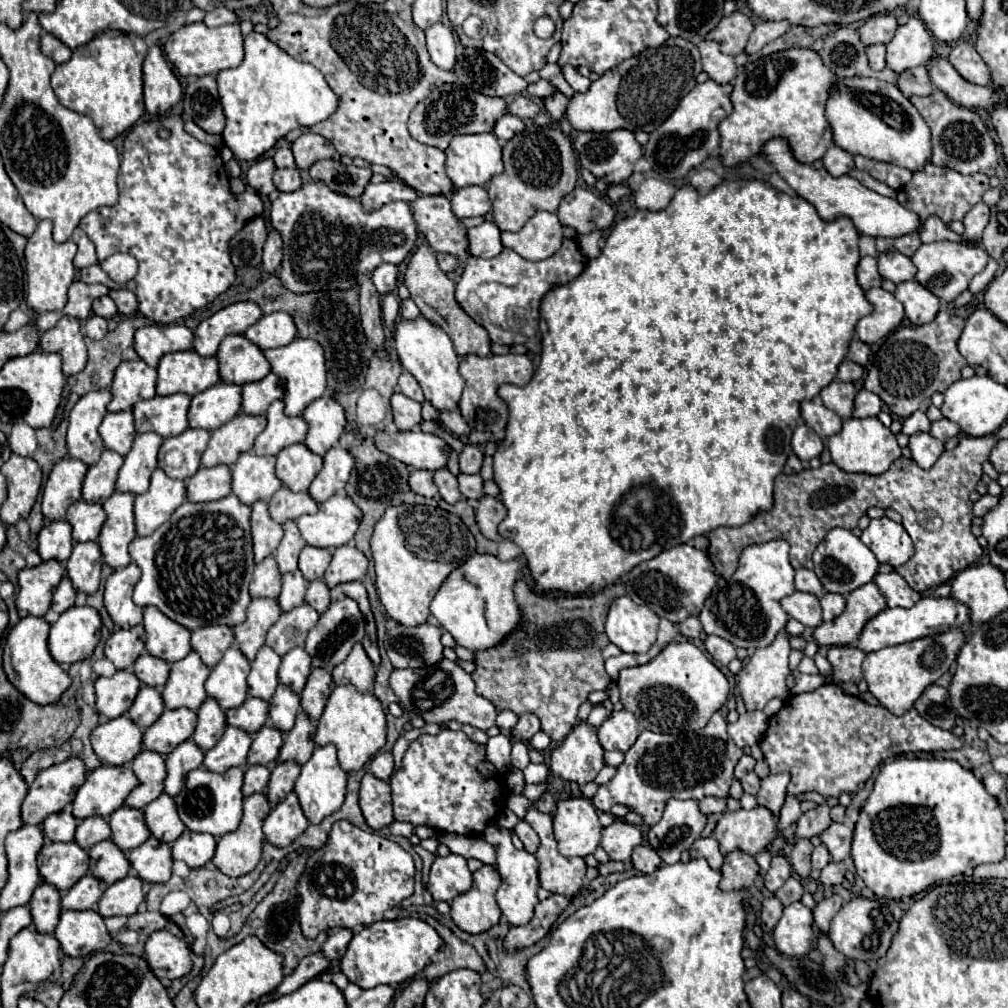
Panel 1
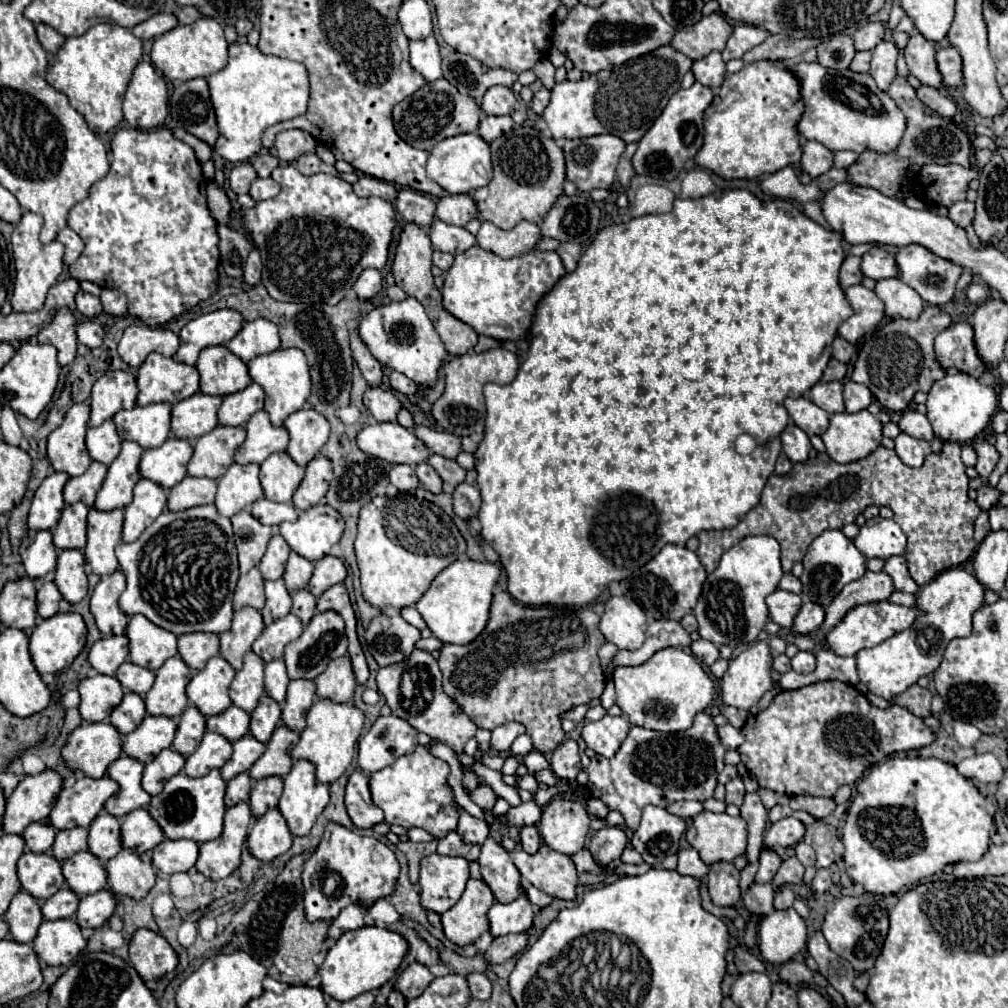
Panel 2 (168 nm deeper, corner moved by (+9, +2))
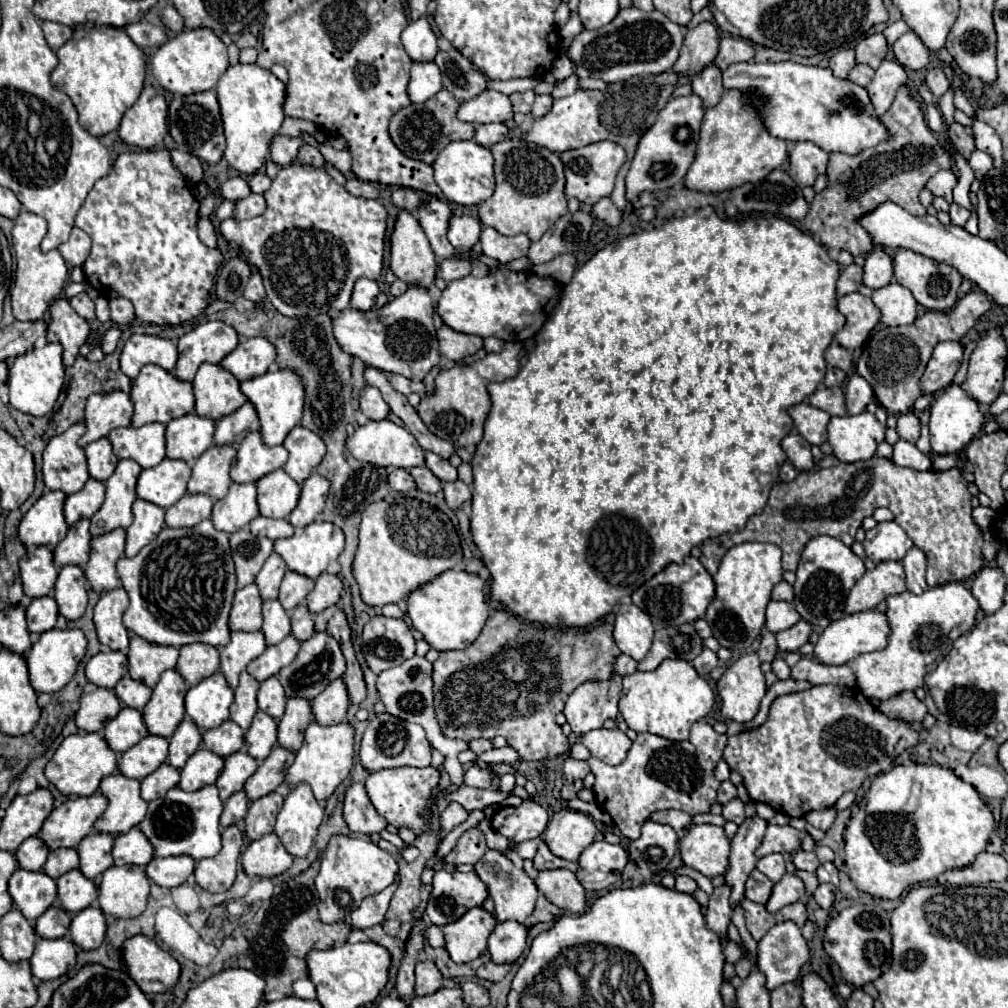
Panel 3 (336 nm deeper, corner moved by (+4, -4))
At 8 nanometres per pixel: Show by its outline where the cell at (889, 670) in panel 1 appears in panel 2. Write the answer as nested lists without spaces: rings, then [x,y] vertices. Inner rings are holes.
[[[949,568],[941,572],[935,580],[925,584],[917,598],[917,608],[927,616],[919,616],[911,628],[895,634],[893,638],[881,642],[873,648],[863,648],[855,654],[859,680],[869,688],[869,692],[893,700],[915,684],[921,676],[929,676],[943,660],[943,652],[953,638],[965,638],[971,634],[973,614],[985,604],[985,588],[975,580],[975,574],[963,568]]]

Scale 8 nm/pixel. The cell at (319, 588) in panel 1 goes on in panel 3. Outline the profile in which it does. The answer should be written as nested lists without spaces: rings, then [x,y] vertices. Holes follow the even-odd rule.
[[[296,606],[290,614],[292,618],[292,636],[298,642],[308,640],[314,634],[314,622],[312,622],[312,614],[308,612],[306,606]]]

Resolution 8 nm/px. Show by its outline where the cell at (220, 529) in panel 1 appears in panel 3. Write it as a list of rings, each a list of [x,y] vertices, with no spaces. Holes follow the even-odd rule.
[[[210,520],[194,528],[162,528],[158,538],[144,546],[134,558],[122,558],[116,564],[124,590],[128,592],[130,606],[124,614],[124,626],[150,644],[180,648],[192,642],[204,642],[222,648],[230,642],[228,614],[236,592],[236,572],[230,556],[228,534],[218,532]]]

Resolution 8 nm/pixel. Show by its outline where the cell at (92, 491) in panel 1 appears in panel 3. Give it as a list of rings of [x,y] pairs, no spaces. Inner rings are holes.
[[[90,478],[80,492],[66,498],[66,504],[64,504],[66,524],[72,526],[80,518],[92,518],[92,514],[98,512],[102,502],[104,502],[104,484]]]

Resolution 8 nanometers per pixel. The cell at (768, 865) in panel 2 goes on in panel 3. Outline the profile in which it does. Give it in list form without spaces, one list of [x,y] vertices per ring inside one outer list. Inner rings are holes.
[[[768,854],[768,856],[764,856],[764,858],[758,860],[756,868],[764,876],[768,876],[772,882],[778,882],[784,876],[784,872],[786,872],[784,870],[784,856],[782,854]]]

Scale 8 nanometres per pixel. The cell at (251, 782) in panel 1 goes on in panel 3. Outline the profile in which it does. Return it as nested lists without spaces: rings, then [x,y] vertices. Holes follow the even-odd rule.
[[[240,790],[236,794],[232,794],[226,804],[224,804],[224,812],[220,816],[220,824],[226,828],[226,826],[232,826],[236,824],[238,820],[242,820],[248,812],[248,798],[246,794]]]

